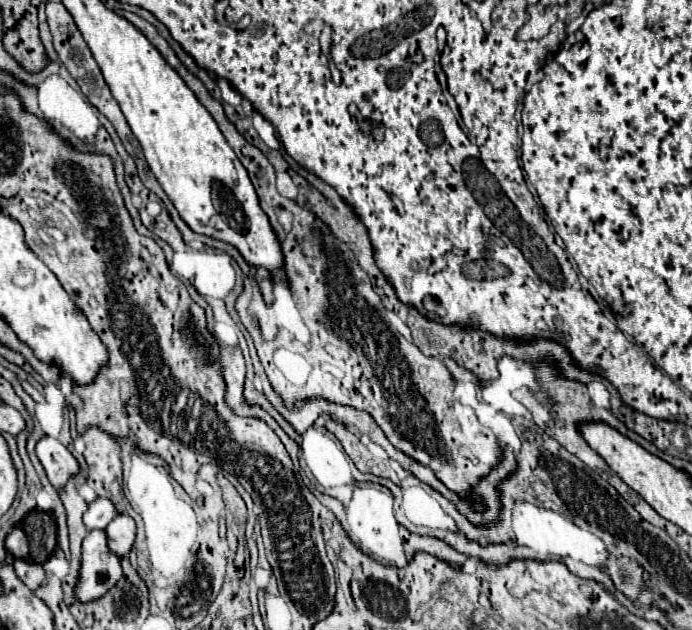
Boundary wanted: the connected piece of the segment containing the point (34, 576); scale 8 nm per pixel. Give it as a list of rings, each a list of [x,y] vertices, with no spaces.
[[[15,558],[13,560],[13,566],[15,566],[15,572],[17,576],[31,588],[31,590],[37,590],[43,580],[45,580],[45,570],[41,564],[37,562],[31,562],[31,560],[23,560],[23,558]]]

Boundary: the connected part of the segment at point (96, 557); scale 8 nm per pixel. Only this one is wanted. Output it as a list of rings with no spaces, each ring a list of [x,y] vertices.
[[[91,530],[83,540],[81,580],[77,586],[79,600],[103,596],[121,578],[121,556],[109,550],[105,530]]]

